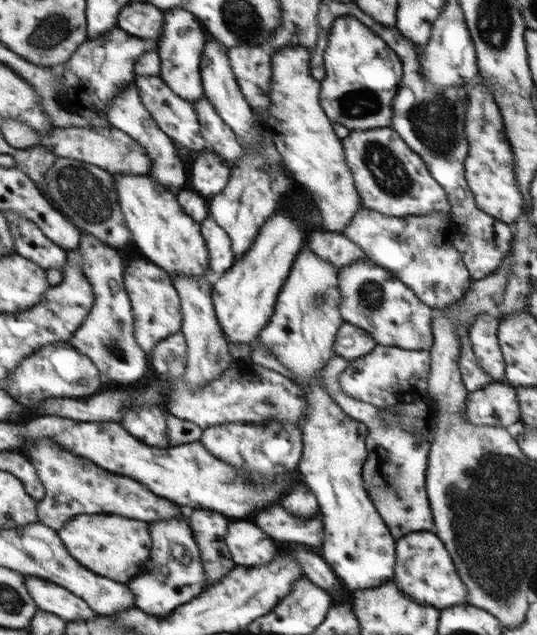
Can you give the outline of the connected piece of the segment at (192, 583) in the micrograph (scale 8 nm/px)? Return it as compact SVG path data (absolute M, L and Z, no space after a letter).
M180 517L149 523L152 536L152 550L145 570L126 585L134 592L136 606L144 613L153 613L156 617L166 617L176 608L200 596L205 590L206 577L189 524Z

